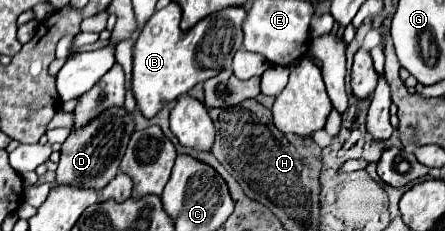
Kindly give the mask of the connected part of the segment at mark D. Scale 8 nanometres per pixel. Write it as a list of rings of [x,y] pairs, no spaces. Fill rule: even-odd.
[[[113,106],[93,120],[89,120],[85,126],[75,126],[75,112],[57,112],[53,120],[47,124],[47,130],[53,128],[69,128],[71,134],[63,142],[61,148],[61,160],[57,168],[57,178],[55,186],[77,186],[77,188],[89,188],[89,190],[103,190],[117,174],[119,174],[119,164],[125,154],[127,142],[135,130],[135,120],[133,116],[121,106]]]

